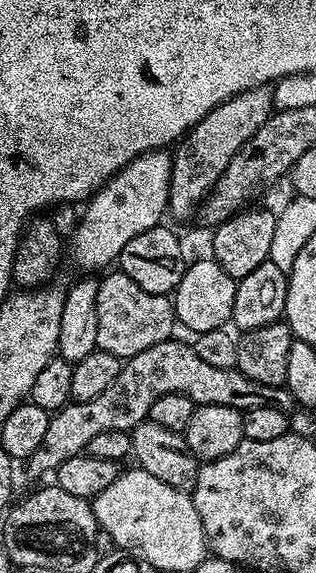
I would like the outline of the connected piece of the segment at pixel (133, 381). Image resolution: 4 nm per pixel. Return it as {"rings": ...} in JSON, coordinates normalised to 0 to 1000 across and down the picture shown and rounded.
{"rings":[[[563,592],[484,599],[484,606],[459,606],[434,620],[399,625],[386,632],[370,661],[307,689],[307,696],[278,700],[225,700],[184,717],[161,721],[161,736],[130,766],[117,787],[85,799],[79,817],[104,831],[133,825],[171,827],[206,801],[231,801],[231,794],[272,785],[282,766],[297,766],[320,752],[405,752],[430,749],[449,735],[472,729],[472,710],[509,696],[509,689],[585,689],[620,707],[684,707],[687,710],[737,710],[759,717],[810,714],[861,707],[902,723],[937,712],[921,684],[880,672],[829,672],[775,656],[759,644],[674,640],[646,634],[623,620],[614,600]]]}

